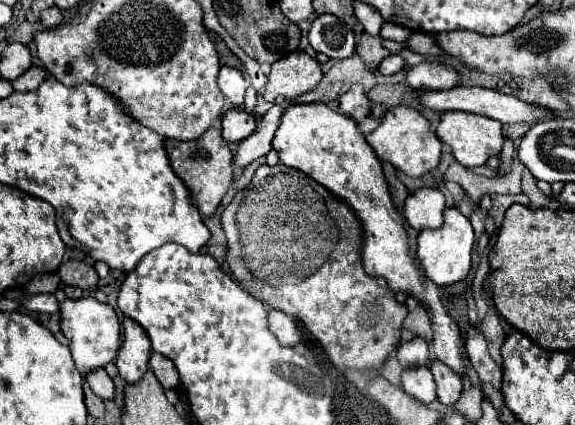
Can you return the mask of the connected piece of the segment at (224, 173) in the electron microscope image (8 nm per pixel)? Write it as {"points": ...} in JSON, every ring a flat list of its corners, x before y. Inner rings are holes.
{"points":[[212,126,198,140,190,142,164,140,164,148,176,176,182,178,182,182,190,190,190,200,194,202,194,206,202,216,210,218,232,184,232,152,222,138,222,130]]}

